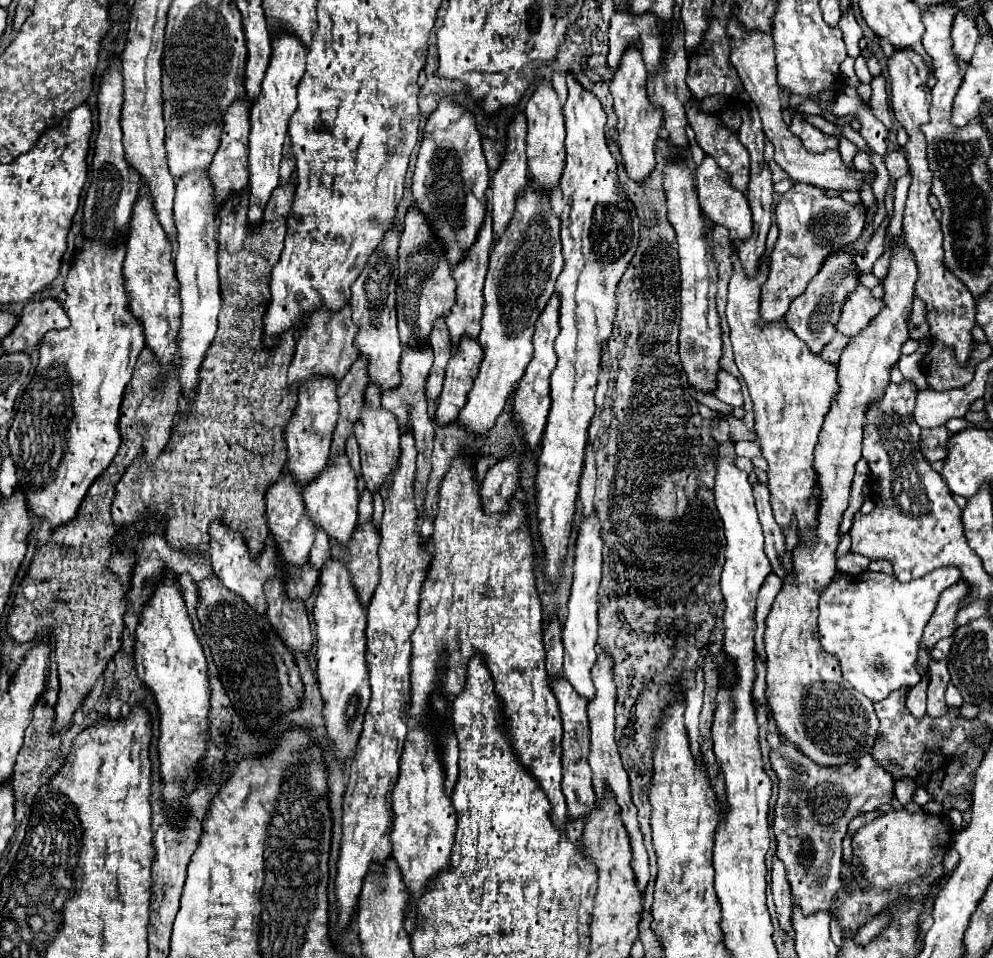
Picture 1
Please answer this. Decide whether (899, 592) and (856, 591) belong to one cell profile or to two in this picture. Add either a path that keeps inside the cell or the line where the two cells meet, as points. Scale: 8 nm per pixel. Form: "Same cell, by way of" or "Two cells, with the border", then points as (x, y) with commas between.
Same cell, by way of (897, 595)

